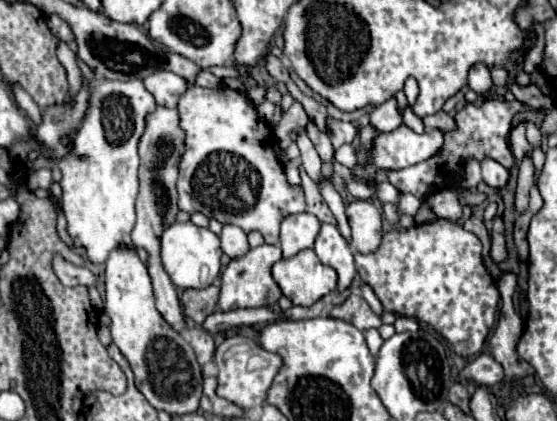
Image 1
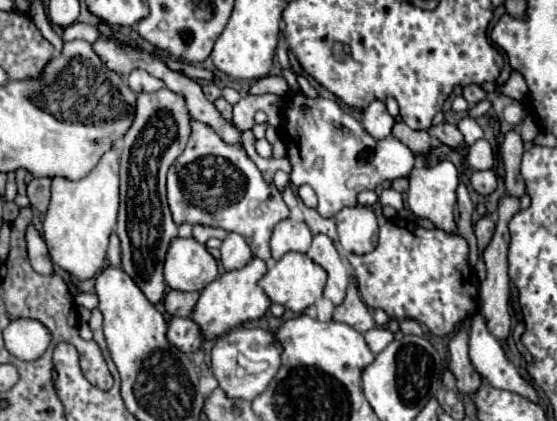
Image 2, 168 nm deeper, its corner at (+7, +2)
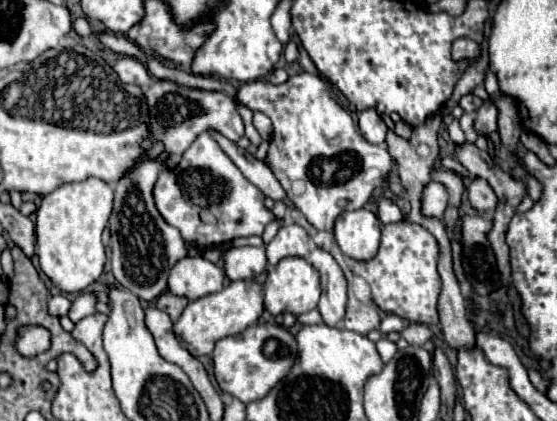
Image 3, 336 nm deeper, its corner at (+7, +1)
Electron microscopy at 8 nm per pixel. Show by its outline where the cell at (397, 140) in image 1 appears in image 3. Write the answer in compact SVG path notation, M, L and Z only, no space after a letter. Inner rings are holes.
M301 72L291 76L285 84L269 84L267 80L245 82L237 86L237 96L241 104L247 104L251 110L259 110L273 120L273 136L267 152L267 166L273 170L275 178L281 182L289 200L305 214L305 218L317 230L333 230L335 218L345 210L359 210L371 198L371 192L383 186L387 174L397 166L395 158L387 152L387 148L367 142L361 134L353 118L347 110L343 110L329 94L329 88L323 78Z

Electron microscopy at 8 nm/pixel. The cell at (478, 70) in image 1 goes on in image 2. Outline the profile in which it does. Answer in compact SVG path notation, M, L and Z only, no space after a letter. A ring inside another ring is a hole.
M469 85L469 87L463 89L463 97L465 97L465 101L469 105L475 105L475 103L479 103L479 101L485 99L485 91L479 85Z

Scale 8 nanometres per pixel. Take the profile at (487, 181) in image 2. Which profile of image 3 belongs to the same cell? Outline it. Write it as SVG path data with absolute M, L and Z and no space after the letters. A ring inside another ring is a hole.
M473 178L473 182L469 184L467 192L469 192L469 202L471 202L471 206L473 206L479 214L483 214L483 212L487 212L487 210L493 210L495 204L497 204L497 196L495 196L493 188L491 188L489 182L485 182L483 178Z

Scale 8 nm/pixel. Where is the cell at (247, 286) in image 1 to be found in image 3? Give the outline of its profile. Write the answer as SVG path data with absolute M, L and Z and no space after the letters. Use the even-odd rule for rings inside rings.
M237 280L219 292L189 302L181 318L175 322L173 332L193 356L211 354L217 340L243 332L245 328L255 324L261 314L263 314L263 286L257 284L255 280Z

